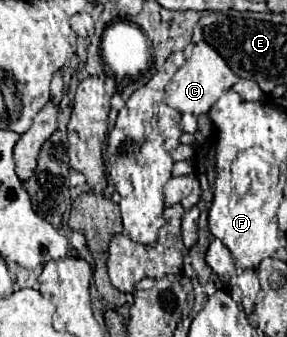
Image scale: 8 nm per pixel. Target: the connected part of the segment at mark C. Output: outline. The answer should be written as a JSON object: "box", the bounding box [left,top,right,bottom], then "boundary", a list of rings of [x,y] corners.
{"box":[165,41,239,115],"boundary":[[[201,41],[201,43],[193,45],[191,55],[187,57],[183,67],[179,67],[179,71],[171,77],[169,85],[165,87],[165,103],[179,113],[193,113],[193,115],[209,113],[213,103],[219,99],[219,95],[223,91],[231,89],[237,81],[239,81],[239,77],[231,71],[231,67],[217,53],[217,49],[211,47],[209,43]]]}

